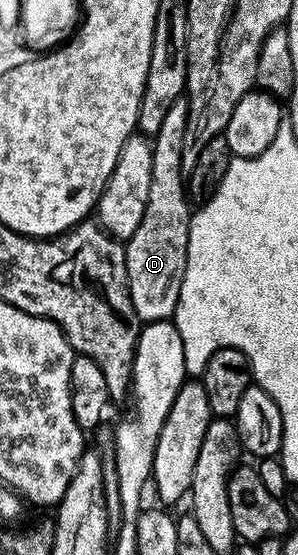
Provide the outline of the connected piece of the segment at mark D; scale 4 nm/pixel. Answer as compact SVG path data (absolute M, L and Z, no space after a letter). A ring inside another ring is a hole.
M187 96L180 97L166 115L162 128L151 138L154 167L150 170L150 199L138 231L124 245L126 279L134 311L142 323L166 321L175 314L182 279L186 275L186 255L193 210L188 200L186 174L182 171L182 139L186 139Z

